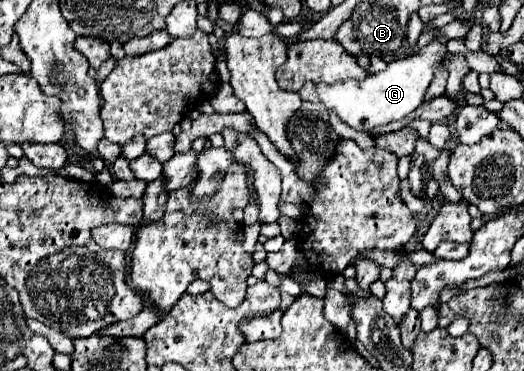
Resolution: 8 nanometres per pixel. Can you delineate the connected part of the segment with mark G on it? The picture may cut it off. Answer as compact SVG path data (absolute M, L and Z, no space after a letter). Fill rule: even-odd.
M434 37L418 53L390 61L388 67L376 75L368 75L362 81L350 79L336 85L316 85L316 91L320 95L320 101L326 105L326 109L334 109L344 123L348 123L358 131L368 131L378 125L398 121L406 117L410 111L414 111L424 101L424 95L434 79L434 73L446 61L448 61L446 43Z

